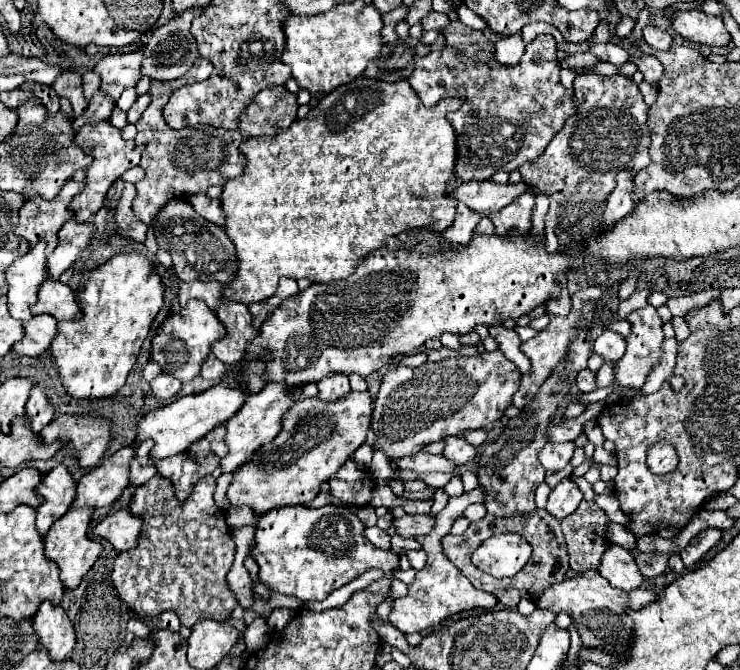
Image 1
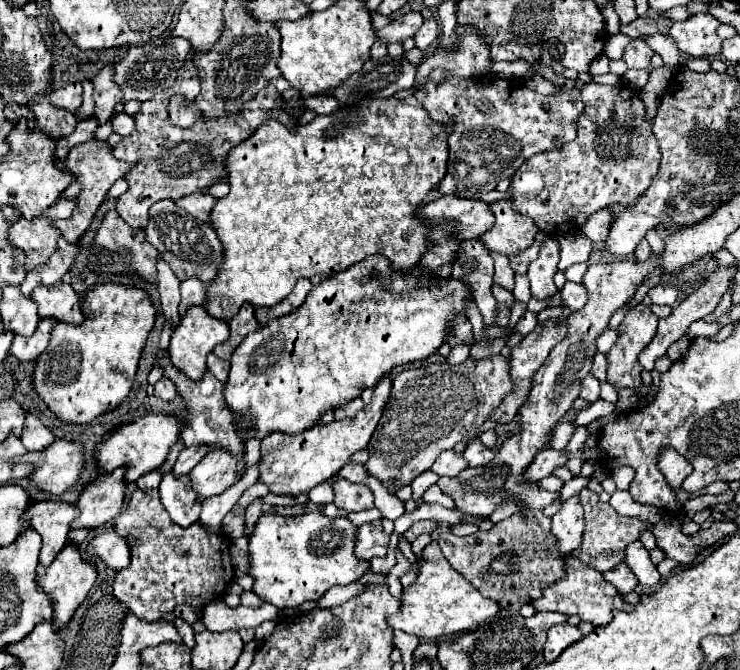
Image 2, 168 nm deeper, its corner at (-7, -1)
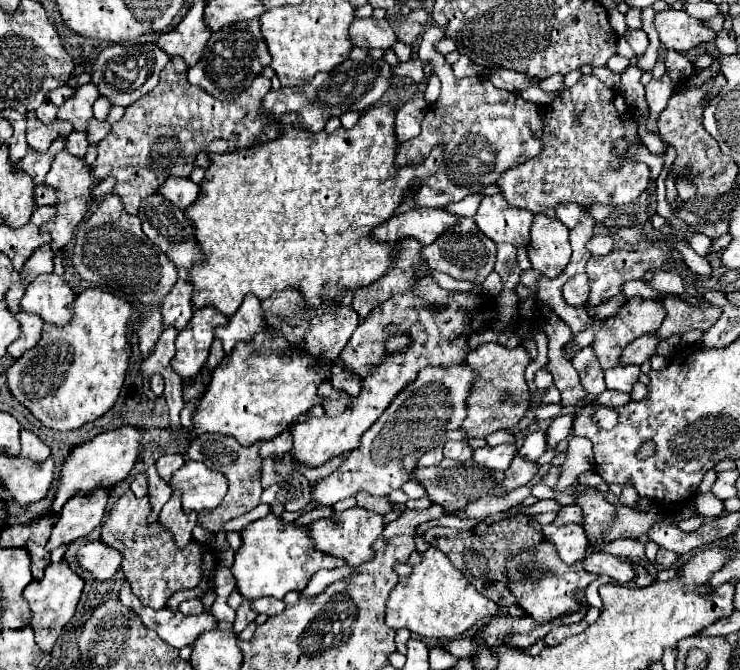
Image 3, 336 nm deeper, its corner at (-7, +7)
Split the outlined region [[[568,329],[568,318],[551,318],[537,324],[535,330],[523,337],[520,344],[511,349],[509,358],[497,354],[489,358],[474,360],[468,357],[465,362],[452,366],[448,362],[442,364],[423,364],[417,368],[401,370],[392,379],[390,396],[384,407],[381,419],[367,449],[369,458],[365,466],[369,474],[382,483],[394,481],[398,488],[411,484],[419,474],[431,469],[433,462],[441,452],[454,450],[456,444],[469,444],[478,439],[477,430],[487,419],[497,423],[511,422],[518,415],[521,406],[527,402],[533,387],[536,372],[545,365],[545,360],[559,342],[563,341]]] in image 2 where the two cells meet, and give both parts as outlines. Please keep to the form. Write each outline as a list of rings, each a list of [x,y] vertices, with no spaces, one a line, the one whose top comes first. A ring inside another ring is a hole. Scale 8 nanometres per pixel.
[[[551,318],[545,320],[541,324],[537,324],[535,330],[530,334],[523,337],[520,344],[511,349],[511,355],[508,358],[510,363],[510,375],[512,375],[515,388],[512,394],[507,394],[503,398],[501,405],[498,406],[493,413],[489,415],[490,420],[494,420],[497,423],[511,422],[518,415],[521,406],[527,402],[529,392],[533,387],[533,379],[536,377],[536,372],[541,369],[541,366],[545,365],[545,360],[551,353],[552,348],[555,348],[559,342],[563,341],[568,329],[568,318],[561,320],[561,318]]]
[[[502,354],[489,358],[474,360],[468,357],[465,362],[452,366],[442,364],[423,364],[417,368],[401,370],[392,379],[390,396],[384,407],[381,419],[367,449],[369,458],[365,466],[369,474],[382,483],[394,481],[398,488],[411,484],[419,474],[431,469],[433,462],[441,452],[454,450],[456,444],[469,444],[478,439],[477,430],[489,419],[507,394],[512,394],[515,384],[510,375],[509,359]]]

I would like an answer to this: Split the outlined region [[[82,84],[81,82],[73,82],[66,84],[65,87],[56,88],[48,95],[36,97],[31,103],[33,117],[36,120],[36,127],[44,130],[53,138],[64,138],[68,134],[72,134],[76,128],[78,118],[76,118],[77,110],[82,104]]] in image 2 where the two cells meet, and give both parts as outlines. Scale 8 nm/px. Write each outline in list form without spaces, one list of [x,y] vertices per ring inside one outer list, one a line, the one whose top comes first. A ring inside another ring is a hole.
[[[73,82],[65,87],[56,88],[48,96],[49,101],[55,106],[76,114],[82,104],[82,93],[81,82]]]
[[[48,95],[36,97],[32,101],[31,107],[36,127],[48,132],[53,138],[63,139],[68,134],[72,134],[76,128],[78,122],[76,114],[55,106],[49,101]]]

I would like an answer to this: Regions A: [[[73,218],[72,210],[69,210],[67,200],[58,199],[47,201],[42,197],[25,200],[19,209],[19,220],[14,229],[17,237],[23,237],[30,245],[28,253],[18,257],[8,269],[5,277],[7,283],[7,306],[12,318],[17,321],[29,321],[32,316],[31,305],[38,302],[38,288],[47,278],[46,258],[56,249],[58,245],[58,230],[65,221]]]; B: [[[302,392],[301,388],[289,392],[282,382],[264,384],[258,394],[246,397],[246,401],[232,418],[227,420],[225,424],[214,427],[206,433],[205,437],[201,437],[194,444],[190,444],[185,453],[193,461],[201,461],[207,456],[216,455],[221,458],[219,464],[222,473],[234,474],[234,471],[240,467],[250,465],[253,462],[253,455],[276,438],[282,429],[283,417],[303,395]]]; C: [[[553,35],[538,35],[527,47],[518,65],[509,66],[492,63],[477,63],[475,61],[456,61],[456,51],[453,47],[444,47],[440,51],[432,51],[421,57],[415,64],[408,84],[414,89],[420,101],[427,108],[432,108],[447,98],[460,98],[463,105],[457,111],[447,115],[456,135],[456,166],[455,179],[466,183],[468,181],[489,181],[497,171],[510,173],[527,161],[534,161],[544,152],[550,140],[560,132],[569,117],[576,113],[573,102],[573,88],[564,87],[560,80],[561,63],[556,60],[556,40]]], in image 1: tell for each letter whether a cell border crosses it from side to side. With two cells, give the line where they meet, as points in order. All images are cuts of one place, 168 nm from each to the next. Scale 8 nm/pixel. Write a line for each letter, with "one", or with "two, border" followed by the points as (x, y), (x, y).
A: two, border (31, 248), (43, 238), (45, 240), (44, 253), (46, 256)
B: two, border (225, 424), (223, 441), (227, 451), (221, 458)
C: one

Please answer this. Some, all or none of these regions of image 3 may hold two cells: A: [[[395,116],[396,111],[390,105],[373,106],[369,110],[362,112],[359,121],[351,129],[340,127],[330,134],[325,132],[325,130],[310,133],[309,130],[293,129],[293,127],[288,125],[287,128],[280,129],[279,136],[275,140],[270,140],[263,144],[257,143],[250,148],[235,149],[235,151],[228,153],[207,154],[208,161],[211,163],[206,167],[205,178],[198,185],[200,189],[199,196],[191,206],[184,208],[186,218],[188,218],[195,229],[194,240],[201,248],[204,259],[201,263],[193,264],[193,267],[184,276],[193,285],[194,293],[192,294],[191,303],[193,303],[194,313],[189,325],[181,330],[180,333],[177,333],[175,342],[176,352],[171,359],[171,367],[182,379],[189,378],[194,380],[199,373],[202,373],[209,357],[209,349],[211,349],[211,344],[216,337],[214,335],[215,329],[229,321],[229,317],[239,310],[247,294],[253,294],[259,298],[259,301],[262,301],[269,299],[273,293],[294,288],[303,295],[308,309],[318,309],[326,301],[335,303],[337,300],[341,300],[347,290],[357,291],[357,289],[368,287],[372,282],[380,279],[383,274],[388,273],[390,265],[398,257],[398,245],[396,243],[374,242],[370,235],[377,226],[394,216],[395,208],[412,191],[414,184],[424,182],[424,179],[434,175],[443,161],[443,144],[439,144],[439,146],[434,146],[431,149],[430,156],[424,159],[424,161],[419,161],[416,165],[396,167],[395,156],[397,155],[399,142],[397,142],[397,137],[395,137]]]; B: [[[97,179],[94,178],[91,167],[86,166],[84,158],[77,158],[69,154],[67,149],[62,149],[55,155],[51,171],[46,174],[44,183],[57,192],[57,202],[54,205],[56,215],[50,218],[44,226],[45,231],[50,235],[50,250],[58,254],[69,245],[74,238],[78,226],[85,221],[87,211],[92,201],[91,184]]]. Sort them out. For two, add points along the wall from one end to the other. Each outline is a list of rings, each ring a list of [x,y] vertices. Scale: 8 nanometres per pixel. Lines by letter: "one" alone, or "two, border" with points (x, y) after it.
A: two, border (194, 309), (211, 304), (228, 317)
B: one

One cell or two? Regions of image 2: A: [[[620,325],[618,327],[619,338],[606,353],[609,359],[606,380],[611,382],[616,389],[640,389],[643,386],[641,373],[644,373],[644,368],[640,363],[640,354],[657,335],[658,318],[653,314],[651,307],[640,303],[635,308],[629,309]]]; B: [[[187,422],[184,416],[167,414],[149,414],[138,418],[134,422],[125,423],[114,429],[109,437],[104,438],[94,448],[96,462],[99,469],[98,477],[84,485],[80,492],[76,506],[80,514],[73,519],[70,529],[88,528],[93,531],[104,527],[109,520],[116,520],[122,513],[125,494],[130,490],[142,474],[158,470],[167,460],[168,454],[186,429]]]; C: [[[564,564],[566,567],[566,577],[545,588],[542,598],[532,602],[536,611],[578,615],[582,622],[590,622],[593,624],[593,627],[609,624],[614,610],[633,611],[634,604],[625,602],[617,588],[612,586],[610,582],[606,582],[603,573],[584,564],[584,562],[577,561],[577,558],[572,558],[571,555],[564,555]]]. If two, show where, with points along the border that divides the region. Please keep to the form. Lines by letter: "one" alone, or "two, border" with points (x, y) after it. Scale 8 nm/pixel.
A: one
B: two, border (99, 474), (123, 466), (125, 468), (124, 479), (129, 485)
C: one

